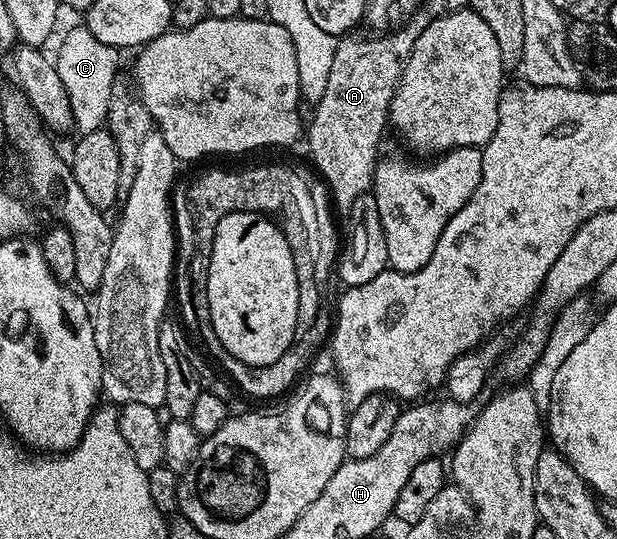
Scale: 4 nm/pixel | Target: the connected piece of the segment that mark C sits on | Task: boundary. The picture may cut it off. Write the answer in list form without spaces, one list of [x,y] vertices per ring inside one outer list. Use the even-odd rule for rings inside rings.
[[[85,26],[72,28],[62,39],[56,55],[54,67],[64,84],[69,99],[75,128],[81,134],[97,131],[106,120],[108,101],[117,80],[116,73],[120,65],[119,48],[104,45],[93,38]]]

